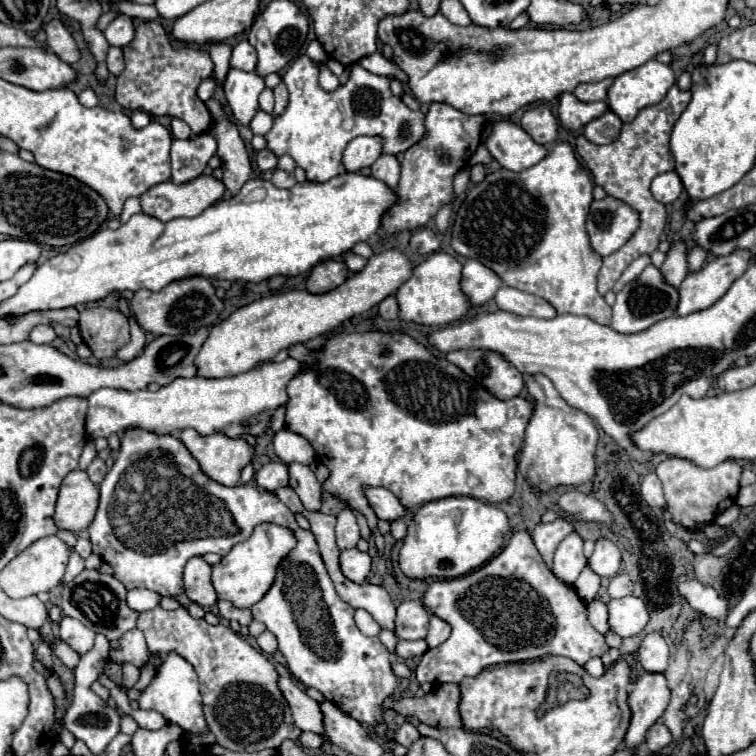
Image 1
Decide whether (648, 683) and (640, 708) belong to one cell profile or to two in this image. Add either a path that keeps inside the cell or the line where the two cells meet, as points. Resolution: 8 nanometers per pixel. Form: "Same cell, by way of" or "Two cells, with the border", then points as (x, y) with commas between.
Same cell, by way of (638, 696)

